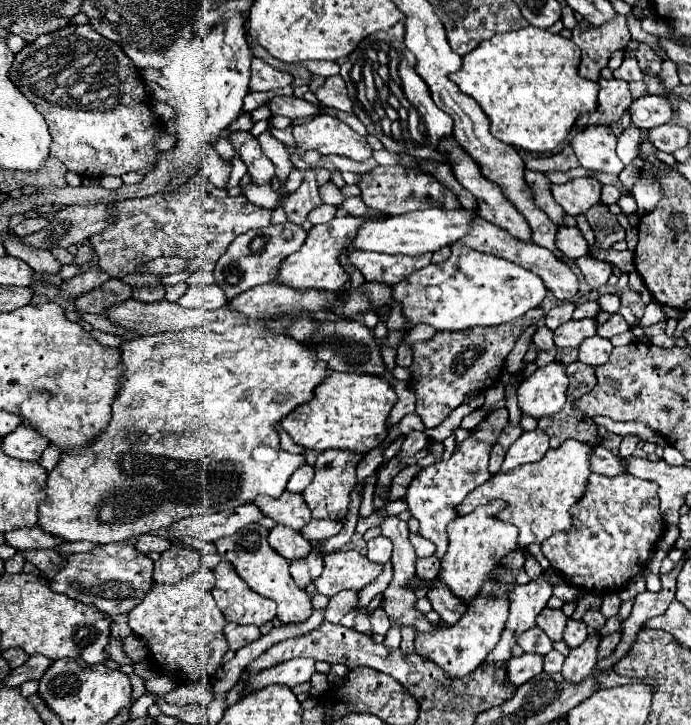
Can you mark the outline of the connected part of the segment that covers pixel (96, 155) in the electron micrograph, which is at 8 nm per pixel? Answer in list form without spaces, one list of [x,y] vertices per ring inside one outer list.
[[[69,24],[53,34],[41,34],[35,42],[27,44],[15,54],[11,80],[43,114],[53,138],[49,148],[51,156],[59,158],[71,172],[87,178],[101,178],[107,174],[123,176],[131,170],[145,170],[155,162],[153,138],[161,130],[161,120],[149,110],[145,82],[123,50],[97,34],[89,24]]]

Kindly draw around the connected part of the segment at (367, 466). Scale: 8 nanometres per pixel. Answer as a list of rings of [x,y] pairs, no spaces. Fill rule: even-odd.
[[[375,448],[375,450],[371,450],[361,462],[359,462],[359,466],[357,466],[357,490],[363,494],[363,488],[365,488],[365,482],[367,482],[367,478],[371,476],[371,474],[375,474],[375,470],[377,470],[377,466],[379,466],[379,462],[383,460],[383,452],[381,452],[381,448]]]

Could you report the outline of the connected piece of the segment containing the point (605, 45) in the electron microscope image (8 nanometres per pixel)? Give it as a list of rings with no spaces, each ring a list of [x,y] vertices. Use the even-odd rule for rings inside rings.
[[[619,16],[603,26],[591,26],[589,22],[577,22],[573,28],[573,42],[581,48],[579,74],[589,80],[599,80],[601,68],[607,66],[611,54],[629,42],[627,18]]]

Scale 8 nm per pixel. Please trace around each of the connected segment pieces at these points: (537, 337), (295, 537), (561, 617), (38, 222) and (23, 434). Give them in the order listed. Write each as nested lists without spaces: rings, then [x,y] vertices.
[[[543,324],[533,334],[533,342],[539,346],[539,350],[551,350],[551,348],[555,348],[555,344],[553,344],[553,332],[547,326],[543,326]]]
[[[275,526],[269,532],[269,544],[277,554],[281,554],[289,562],[307,558],[307,552],[311,552],[309,540],[305,540],[297,530],[287,530],[287,526]]]
[[[543,608],[543,612],[537,618],[537,626],[553,640],[553,642],[561,642],[563,640],[563,630],[567,624],[567,616],[563,614],[563,610],[551,610],[551,608]]]
[[[37,216],[37,218],[25,218],[19,226],[13,228],[13,232],[15,232],[19,238],[25,238],[25,236],[29,236],[29,234],[35,234],[35,232],[43,230],[47,224],[49,224],[49,222],[47,222],[45,218],[41,218],[41,216]]]
[[[17,426],[11,434],[3,438],[1,450],[17,460],[29,460],[29,462],[39,462],[43,450],[49,446],[47,438],[37,434],[37,430],[27,428],[27,426]]]

